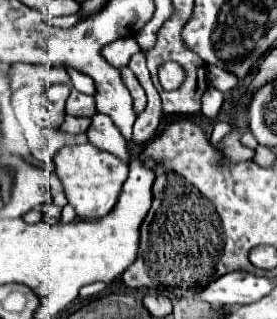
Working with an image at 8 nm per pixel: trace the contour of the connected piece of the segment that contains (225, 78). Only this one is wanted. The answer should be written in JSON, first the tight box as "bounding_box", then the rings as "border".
{"bounding_box":[207,66,239,92],"border":[[[217,66],[207,68],[207,78],[209,78],[209,86],[213,86],[213,88],[217,88],[221,92],[229,92],[239,84],[235,74],[231,74],[231,72],[223,70],[223,68],[217,68]]]}

